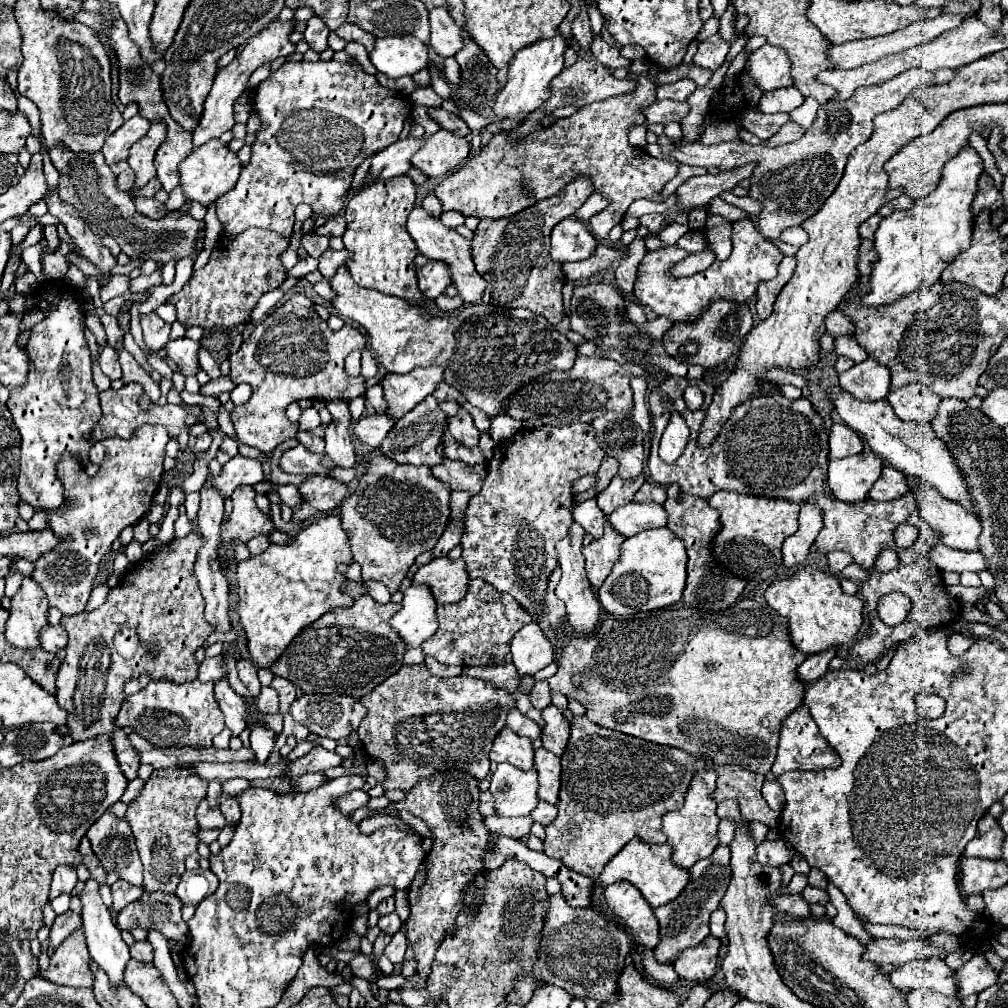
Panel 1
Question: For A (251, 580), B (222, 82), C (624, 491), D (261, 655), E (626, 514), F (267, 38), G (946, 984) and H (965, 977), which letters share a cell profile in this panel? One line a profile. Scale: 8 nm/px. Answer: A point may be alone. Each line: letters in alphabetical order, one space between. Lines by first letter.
A D
B F
C
E
G
H

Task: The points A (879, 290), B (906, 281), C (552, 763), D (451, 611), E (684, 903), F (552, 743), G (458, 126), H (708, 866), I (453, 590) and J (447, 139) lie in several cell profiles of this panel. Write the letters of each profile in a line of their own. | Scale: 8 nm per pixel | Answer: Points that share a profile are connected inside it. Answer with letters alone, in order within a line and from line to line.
A B
C
D
E H
F
G
I
J

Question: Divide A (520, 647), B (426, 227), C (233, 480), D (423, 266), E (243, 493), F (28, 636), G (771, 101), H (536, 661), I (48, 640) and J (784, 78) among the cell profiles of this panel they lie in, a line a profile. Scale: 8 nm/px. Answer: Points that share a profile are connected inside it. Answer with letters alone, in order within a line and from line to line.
A H
B
C
D
E
F
G
I
J

